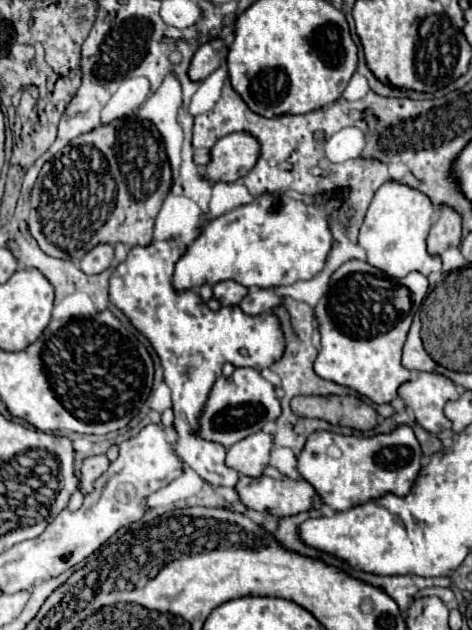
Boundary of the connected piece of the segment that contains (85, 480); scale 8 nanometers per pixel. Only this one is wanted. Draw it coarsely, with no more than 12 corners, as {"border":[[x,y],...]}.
{"border":[[106,455],[86,457],[82,463],[82,493],[108,469]]}

